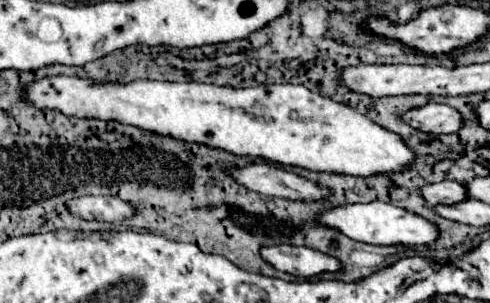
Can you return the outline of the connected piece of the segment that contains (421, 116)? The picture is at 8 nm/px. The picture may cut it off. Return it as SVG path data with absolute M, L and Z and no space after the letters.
M434 102L406 110L400 116L400 120L420 132L426 132L426 134L456 132L462 122L460 114L454 108L450 108L446 104L434 104Z

